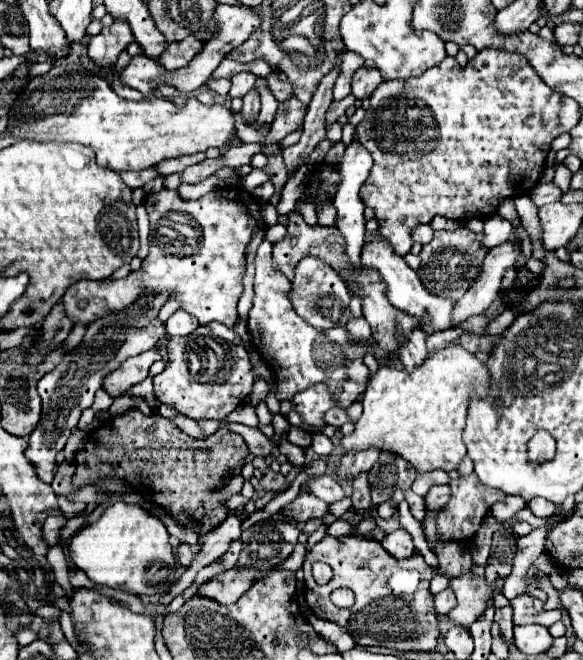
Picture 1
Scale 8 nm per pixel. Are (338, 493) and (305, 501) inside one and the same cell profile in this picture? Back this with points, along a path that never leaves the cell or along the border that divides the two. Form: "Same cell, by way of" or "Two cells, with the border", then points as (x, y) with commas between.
Two cells, with the border (306, 489), (310, 492), (313, 492), (314, 496), (317, 496), (318, 498), (320, 498), (320, 500), (327, 502), (329, 505)

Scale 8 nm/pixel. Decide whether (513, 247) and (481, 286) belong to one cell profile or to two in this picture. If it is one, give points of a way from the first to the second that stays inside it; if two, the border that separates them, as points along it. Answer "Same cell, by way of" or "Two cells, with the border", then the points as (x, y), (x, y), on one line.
Same cell, by way of (497, 265)

